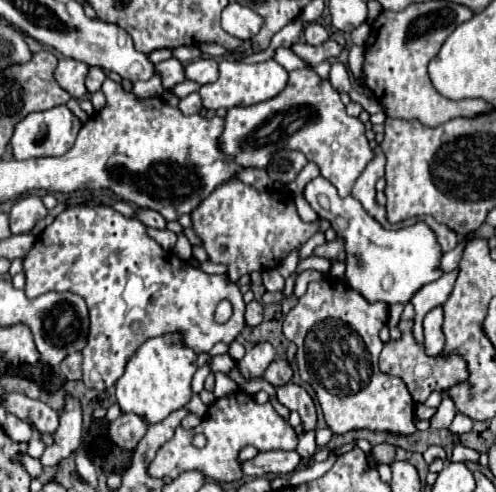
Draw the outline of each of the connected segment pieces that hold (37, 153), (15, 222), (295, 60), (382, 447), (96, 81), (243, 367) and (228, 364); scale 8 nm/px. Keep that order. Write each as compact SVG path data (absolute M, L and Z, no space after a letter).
M65 105L53 107L49 111L37 111L29 113L17 127L11 139L13 155L15 159L31 159L31 157L59 157L65 151L71 149L71 143L75 143L75 137L81 129L79 117L75 117Z
M27 195L19 201L13 203L9 217L11 217L11 231L13 235L19 233L29 233L33 229L33 225L43 219L47 215L47 209L41 201L41 197L37 195Z
M279 47L277 51L275 51L275 55L273 55L273 59L279 63L279 65L283 65L287 71L293 71L293 69L301 69L301 67L307 67L307 63L305 61L301 61L293 51L289 51L289 49L283 49L283 47Z
M391 443L373 445L371 453L367 455L369 469L377 469L377 465L391 465L393 459L395 459L395 451L397 451L397 447L391 445Z
M91 67L91 69L89 69L89 75L87 75L87 91L95 93L97 89L101 89L103 81L105 81L103 69L101 69L101 67Z
M257 343L251 351L245 353L245 357L237 363L241 375L245 381L251 381L251 379L259 379L263 377L267 365L275 359L275 349L271 347L271 343Z
M219 355L219 357L209 357L209 365L211 365L213 373L217 373L217 371L229 373L235 367L235 361L229 355Z

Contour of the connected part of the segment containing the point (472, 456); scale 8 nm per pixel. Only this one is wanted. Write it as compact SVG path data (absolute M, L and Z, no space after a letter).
M455 445L453 455L451 455L451 461L473 461L473 463L477 463L477 459L479 459L479 453L465 447L465 445Z

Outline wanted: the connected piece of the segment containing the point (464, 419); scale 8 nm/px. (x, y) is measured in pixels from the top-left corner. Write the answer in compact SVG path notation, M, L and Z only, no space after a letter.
M457 413L451 427L449 427L453 433L469 433L473 429L473 421L467 417L467 415L461 415Z

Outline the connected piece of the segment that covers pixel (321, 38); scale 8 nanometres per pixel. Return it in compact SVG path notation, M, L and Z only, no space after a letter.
M309 23L309 25L305 25L303 37L305 37L305 41L307 41L309 45L321 45L321 43L325 43L325 41L329 39L329 33L327 33L327 29L325 29L323 25L319 25L319 23Z

